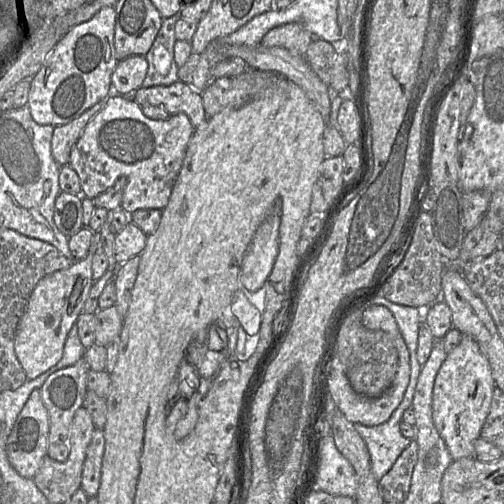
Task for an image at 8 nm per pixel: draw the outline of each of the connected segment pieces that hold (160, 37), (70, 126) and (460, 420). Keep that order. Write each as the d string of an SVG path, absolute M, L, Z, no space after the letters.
M179 15L162 20L162 25L145 58L148 62L146 77L141 87L169 86L179 80L178 65L174 59L175 24Z
M105 100L98 101L78 118L63 125L54 127L51 140L51 153L58 165L68 164L69 156L73 145L79 139L83 129L105 105Z
M469 335L462 339L442 363L434 383L432 417L452 458L475 458L474 442L480 437L496 385L490 364L478 343Z

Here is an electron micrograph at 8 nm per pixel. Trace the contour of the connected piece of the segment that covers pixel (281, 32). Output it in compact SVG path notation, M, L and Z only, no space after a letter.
M288 23L269 30L261 39L264 47L283 47L305 56L314 36L299 23Z

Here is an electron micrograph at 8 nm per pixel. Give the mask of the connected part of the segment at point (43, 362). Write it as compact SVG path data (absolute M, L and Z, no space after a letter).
M92 254L76 260L69 268L43 277L33 289L19 321L14 350L27 379L35 379L55 366L63 355L64 344L72 326L82 313L93 284Z

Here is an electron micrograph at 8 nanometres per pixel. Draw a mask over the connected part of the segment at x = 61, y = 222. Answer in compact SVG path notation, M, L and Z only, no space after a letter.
M60 191L54 205L54 224L58 230L70 237L82 227L82 200L80 197Z

